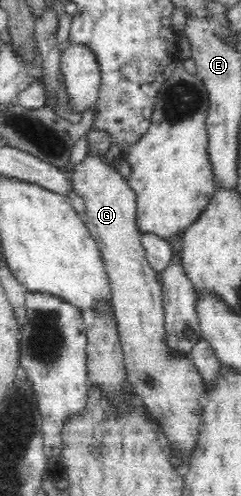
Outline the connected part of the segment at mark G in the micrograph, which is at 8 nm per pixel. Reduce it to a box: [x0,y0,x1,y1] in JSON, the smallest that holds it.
[70,156,204,456]

